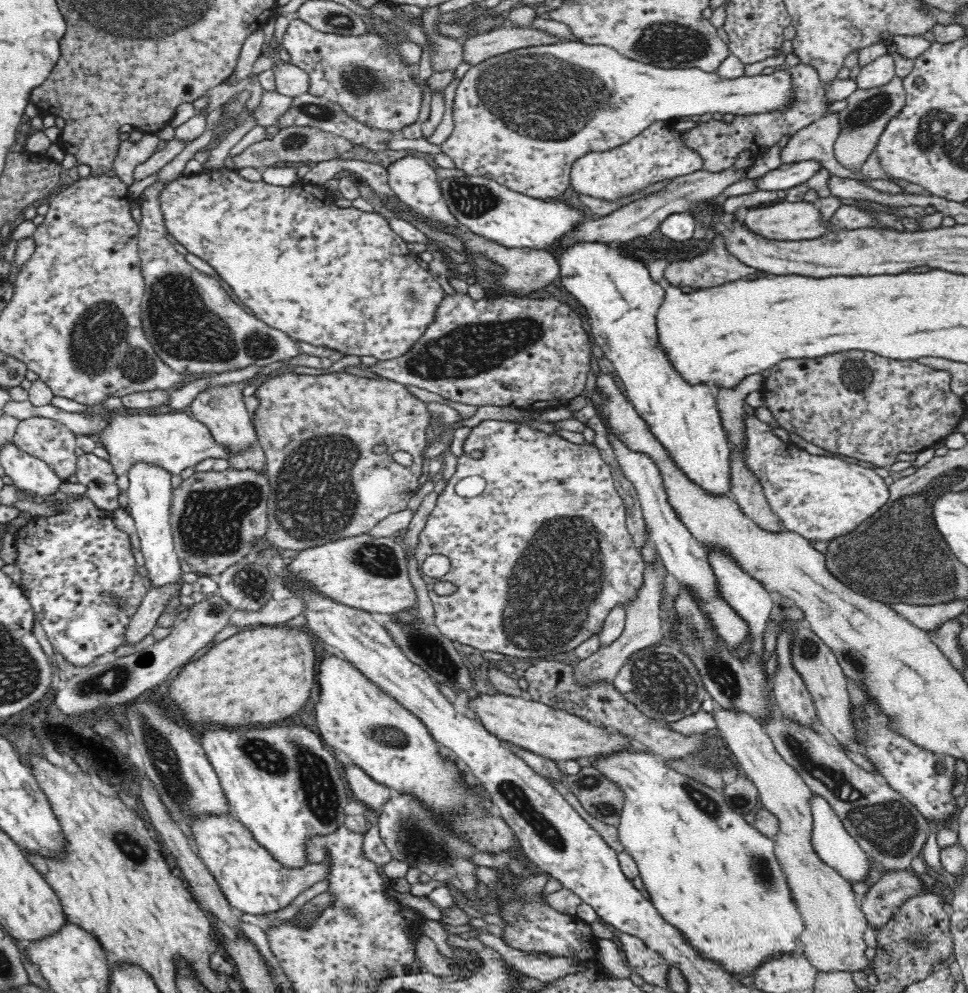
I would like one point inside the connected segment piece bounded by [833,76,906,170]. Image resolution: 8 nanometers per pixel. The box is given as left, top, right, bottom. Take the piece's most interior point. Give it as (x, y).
(868, 110)

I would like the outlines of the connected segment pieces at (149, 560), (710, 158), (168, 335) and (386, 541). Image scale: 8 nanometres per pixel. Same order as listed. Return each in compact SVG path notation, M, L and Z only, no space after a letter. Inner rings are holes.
M137 461L131 465L126 475L129 479L127 489L129 503L126 510L136 523L148 576L152 580L153 586L164 586L168 582L176 582L176 580L180 580L180 574L183 574L184 570L180 567L180 558L175 551L170 522L170 507L173 497L172 474L152 463Z
M800 63L788 68L795 86L795 98L793 105L785 111L772 111L771 113L735 116L731 124L722 120L711 119L701 123L696 128L683 134L685 143L693 148L703 158L703 169L708 172L720 172L726 168L732 168L734 158L742 150L752 150L756 155L780 142L784 136L792 136L800 128L804 128L824 116L828 101L824 97L824 89L818 71L810 64Z
M154 183L145 189L144 197L146 197L145 203L141 205L142 220L139 224L139 238L138 238L138 252L141 258L141 273L145 280L145 291L141 298L141 321L143 322L143 331L148 337L152 348L155 353L160 357L172 370L176 372L183 372L183 374L203 374L203 372L216 372L216 374L222 374L223 372L230 372L233 370L242 370L243 368L254 366L263 367L272 364L272 362L286 361L289 358L294 358L301 354L298 341L291 339L285 332L270 328L266 323L262 322L258 317L253 314L244 312L238 304L232 302L232 298L226 294L226 290L220 286L220 282L210 275L197 271L192 267L185 259L184 255L179 254L172 243L166 239L166 225L164 225L164 217L162 217L162 211L160 211L160 203L158 203L158 197L160 192L165 188L166 183Z
M367 533L300 551L289 562L289 572L308 584L311 582L317 592L340 604L394 615L418 608L418 595L408 577L406 555L403 544L395 542L393 536L372 538Z

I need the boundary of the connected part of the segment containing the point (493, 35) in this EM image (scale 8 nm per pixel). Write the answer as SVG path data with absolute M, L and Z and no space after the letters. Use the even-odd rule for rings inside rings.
M502 26L470 37L464 41L464 61L478 64L494 56L522 48L558 44L563 38L552 36L535 26Z

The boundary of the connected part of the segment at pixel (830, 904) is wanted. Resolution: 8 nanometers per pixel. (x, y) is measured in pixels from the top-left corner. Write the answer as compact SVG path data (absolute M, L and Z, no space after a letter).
M717 705L711 714L716 721L717 738L728 749L737 768L758 787L763 808L778 817L779 832L774 837L775 853L788 878L792 896L804 922L805 929L799 940L803 955L818 971L871 972L871 960L866 956L868 945L865 942L869 924L861 906L858 906L853 886L826 865L812 849L812 811L808 805L812 790L778 754L773 740L751 714Z

